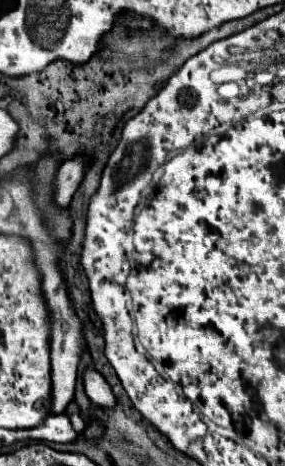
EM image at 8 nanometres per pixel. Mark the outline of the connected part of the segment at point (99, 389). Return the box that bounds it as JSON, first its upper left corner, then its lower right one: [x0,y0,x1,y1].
[83,368,115,408]

